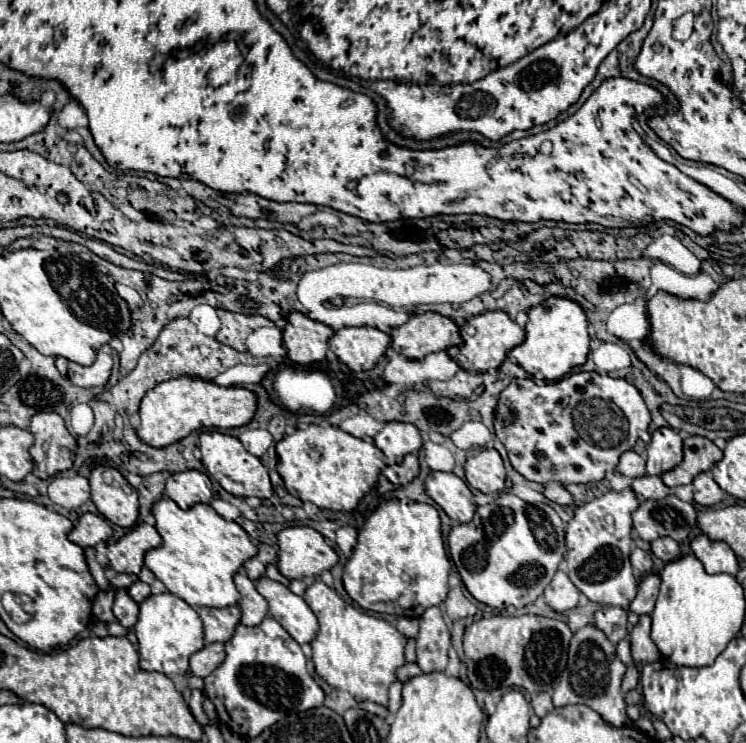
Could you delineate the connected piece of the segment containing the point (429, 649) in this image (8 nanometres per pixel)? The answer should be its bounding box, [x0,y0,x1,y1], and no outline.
[416,606,452,674]

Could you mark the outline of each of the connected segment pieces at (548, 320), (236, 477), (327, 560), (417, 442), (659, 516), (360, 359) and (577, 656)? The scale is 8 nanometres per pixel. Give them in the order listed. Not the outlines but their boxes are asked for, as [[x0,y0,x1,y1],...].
[[510,296,588,380],[200,432,274,498],[278,526,338,580],[374,422,422,464],[634,494,696,542],[330,328,390,370],[554,624,632,726]]

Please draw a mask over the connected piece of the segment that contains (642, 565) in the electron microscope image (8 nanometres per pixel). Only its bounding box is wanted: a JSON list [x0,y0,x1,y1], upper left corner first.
[630,548,654,574]

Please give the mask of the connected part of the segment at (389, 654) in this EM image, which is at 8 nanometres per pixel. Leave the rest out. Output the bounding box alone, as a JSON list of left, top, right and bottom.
[304,580,406,704]

